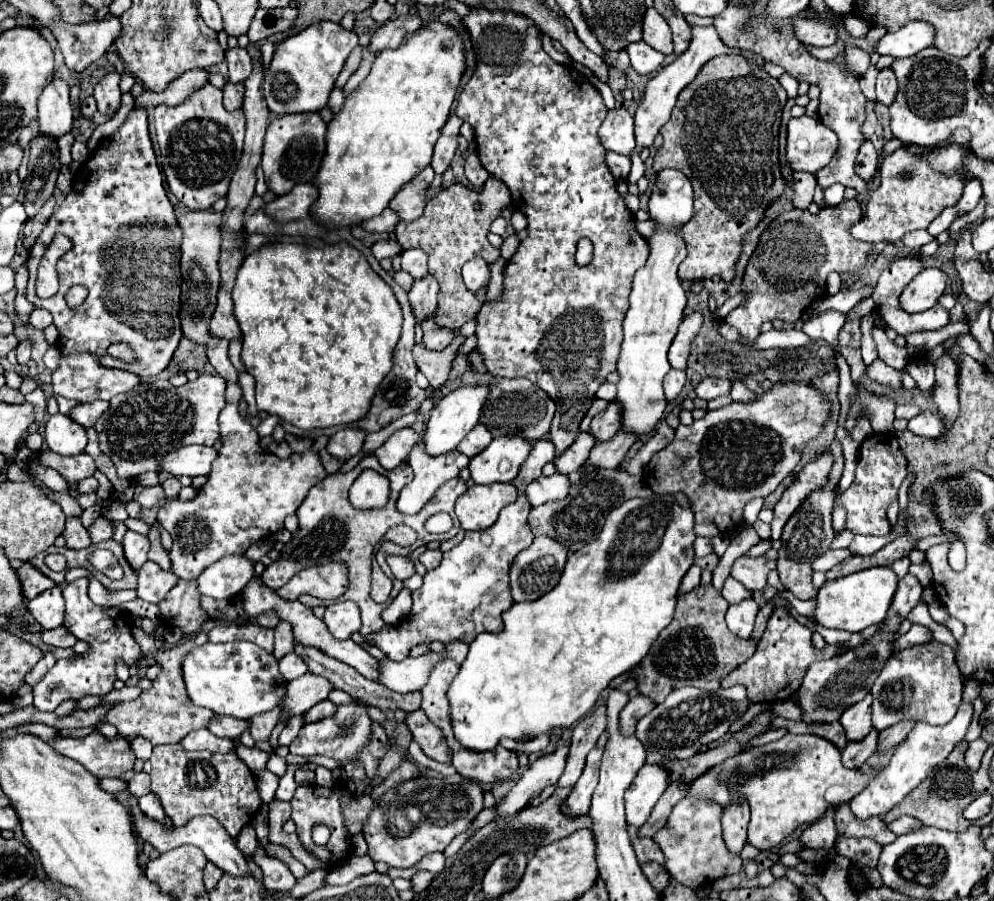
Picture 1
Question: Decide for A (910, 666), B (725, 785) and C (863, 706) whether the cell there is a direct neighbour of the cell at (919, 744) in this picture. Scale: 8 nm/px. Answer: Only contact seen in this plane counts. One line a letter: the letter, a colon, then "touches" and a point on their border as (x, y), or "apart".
A: touches (943, 724)
B: touches (866, 787)
C: apart

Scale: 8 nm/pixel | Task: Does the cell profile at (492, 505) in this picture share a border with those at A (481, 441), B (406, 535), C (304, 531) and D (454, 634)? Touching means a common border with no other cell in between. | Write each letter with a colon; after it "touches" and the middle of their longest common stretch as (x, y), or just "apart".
A: apart
B: apart
C: touches (454, 508)
D: touches (499, 512)

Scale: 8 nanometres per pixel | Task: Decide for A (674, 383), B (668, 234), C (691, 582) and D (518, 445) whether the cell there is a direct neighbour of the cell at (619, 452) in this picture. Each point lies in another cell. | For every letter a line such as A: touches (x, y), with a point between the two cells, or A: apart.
A: apart
B: touches (629, 433)
C: apart
D: apart

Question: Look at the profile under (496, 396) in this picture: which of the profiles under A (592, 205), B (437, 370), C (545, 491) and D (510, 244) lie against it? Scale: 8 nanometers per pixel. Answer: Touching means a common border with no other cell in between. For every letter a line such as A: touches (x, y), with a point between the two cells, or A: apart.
A: touches (541, 389)
B: apart
C: apart
D: apart

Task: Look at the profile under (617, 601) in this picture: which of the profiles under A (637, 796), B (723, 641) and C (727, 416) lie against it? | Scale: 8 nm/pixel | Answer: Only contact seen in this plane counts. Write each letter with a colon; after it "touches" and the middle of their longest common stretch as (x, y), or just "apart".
A: apart
B: touches (657, 635)
C: touches (694, 522)

